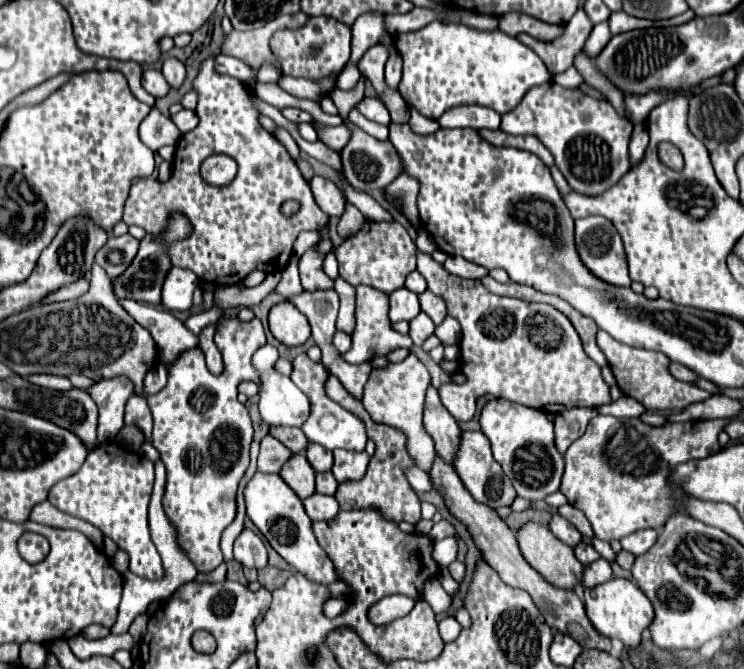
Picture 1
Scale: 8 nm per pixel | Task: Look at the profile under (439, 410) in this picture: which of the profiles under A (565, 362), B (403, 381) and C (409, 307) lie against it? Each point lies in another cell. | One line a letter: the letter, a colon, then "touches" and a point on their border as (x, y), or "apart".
A: touches (445, 407)
B: touches (423, 423)
C: apart

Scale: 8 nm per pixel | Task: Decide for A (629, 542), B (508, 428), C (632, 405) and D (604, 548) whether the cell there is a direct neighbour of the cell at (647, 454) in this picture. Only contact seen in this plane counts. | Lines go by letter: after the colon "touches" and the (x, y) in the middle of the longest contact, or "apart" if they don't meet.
A: touches (638, 530)
B: touches (563, 471)
C: touches (618, 416)
D: touches (601, 539)

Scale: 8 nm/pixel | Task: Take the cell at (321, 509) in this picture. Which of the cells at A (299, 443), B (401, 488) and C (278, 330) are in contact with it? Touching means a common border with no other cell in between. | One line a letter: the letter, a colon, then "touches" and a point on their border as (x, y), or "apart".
A: apart
B: touches (337, 502)
C: apart

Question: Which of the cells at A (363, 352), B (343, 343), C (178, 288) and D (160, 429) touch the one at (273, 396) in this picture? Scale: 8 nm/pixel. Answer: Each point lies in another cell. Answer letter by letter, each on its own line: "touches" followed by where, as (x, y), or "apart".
A: apart
B: apart
C: apart
D: touches (254, 366)

